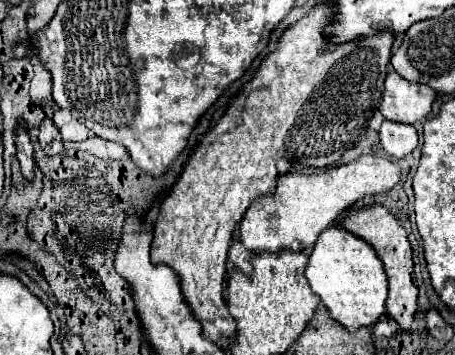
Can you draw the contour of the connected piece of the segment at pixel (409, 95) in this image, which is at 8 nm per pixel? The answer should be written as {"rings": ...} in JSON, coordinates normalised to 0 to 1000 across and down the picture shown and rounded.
{"rings":[[[859,200],[846,217],[846,256],[833,313],[855,341],[908,352],[916,341],[938,335],[960,273],[965,268],[947,245],[899,234],[873,200]]]}

